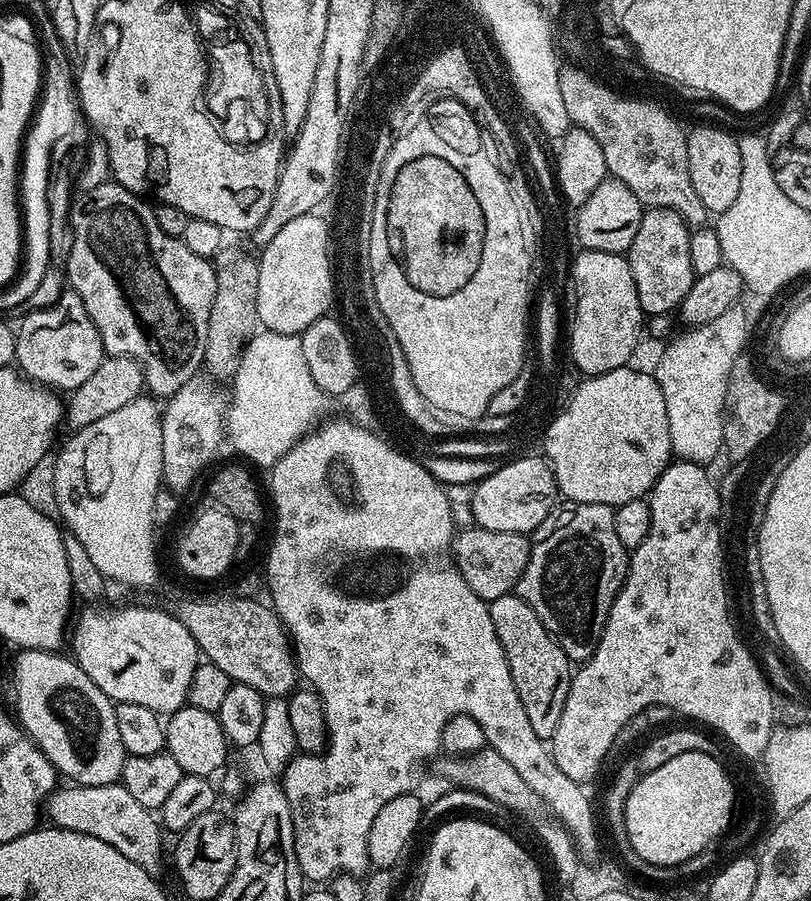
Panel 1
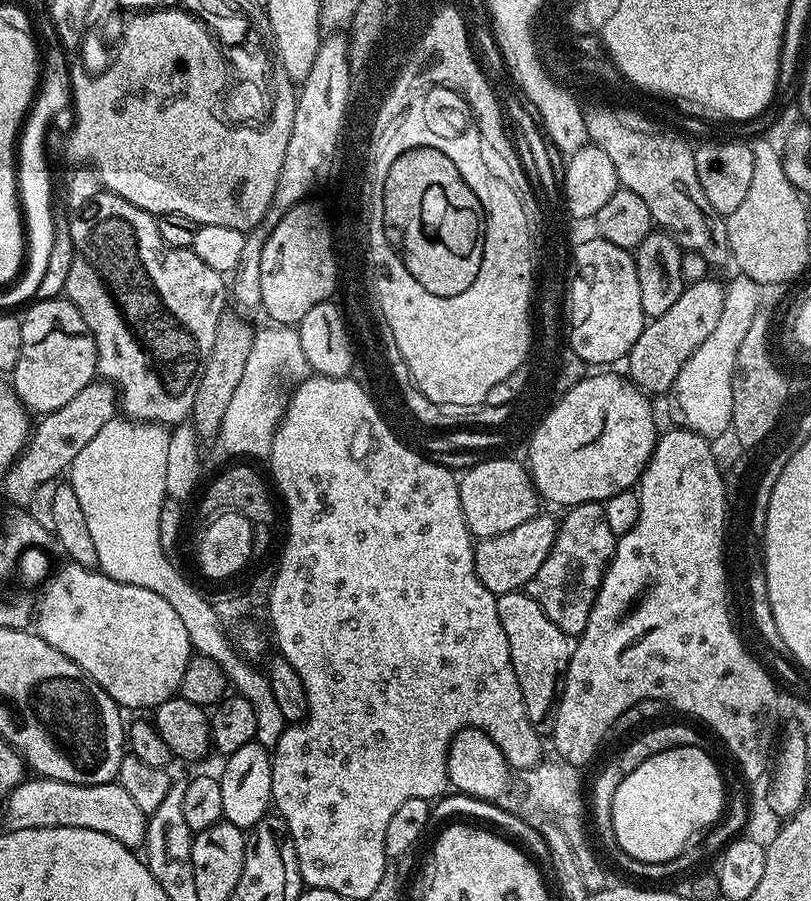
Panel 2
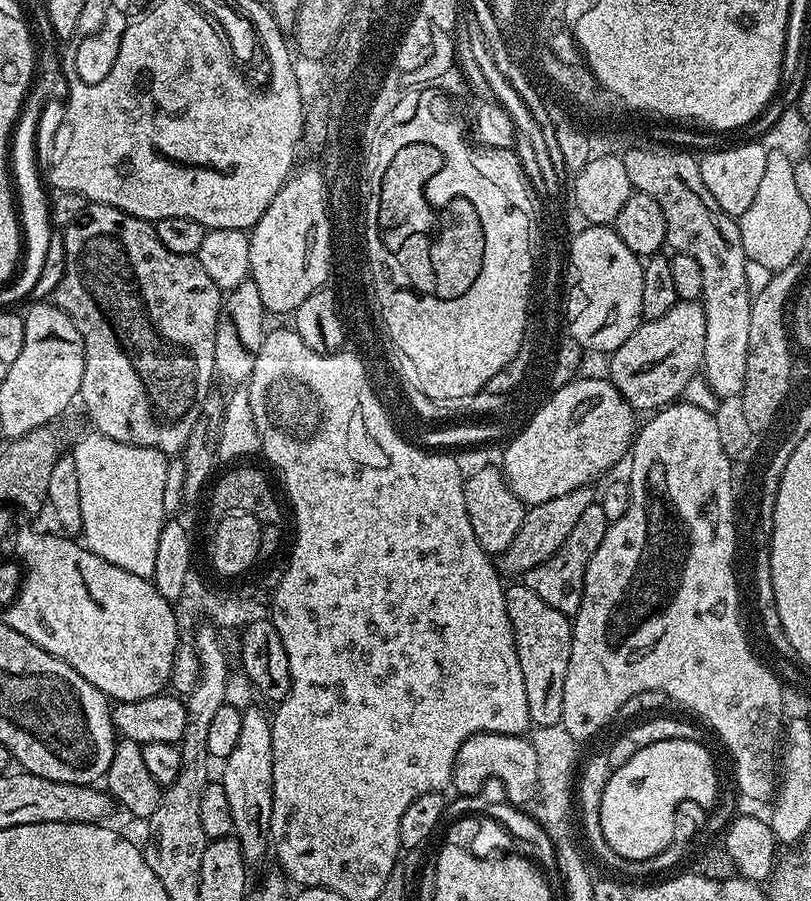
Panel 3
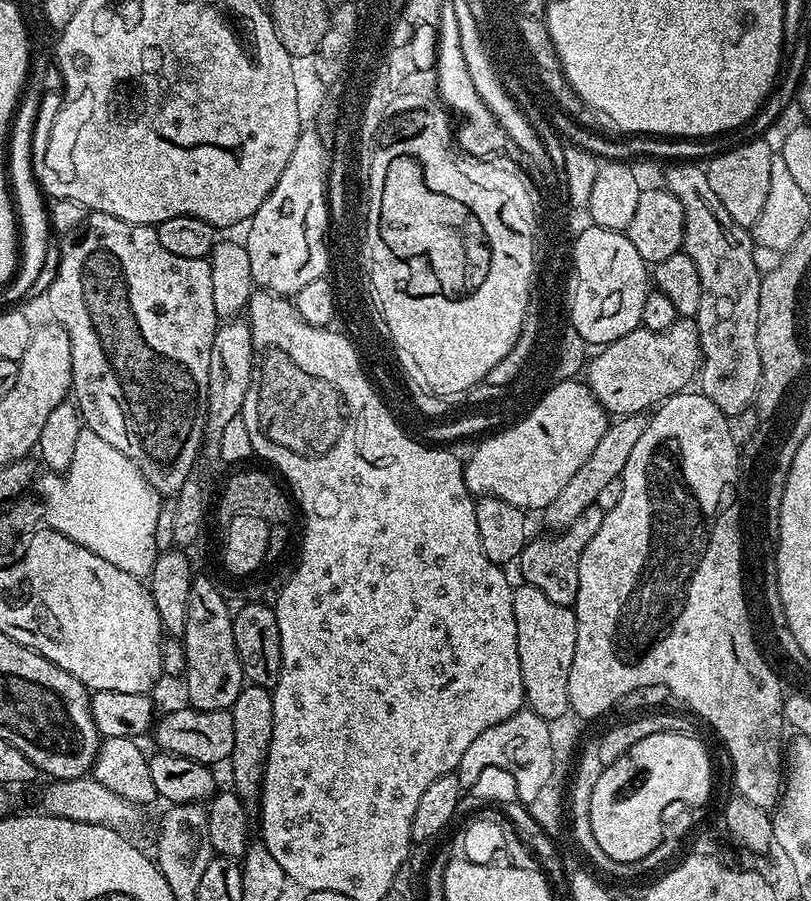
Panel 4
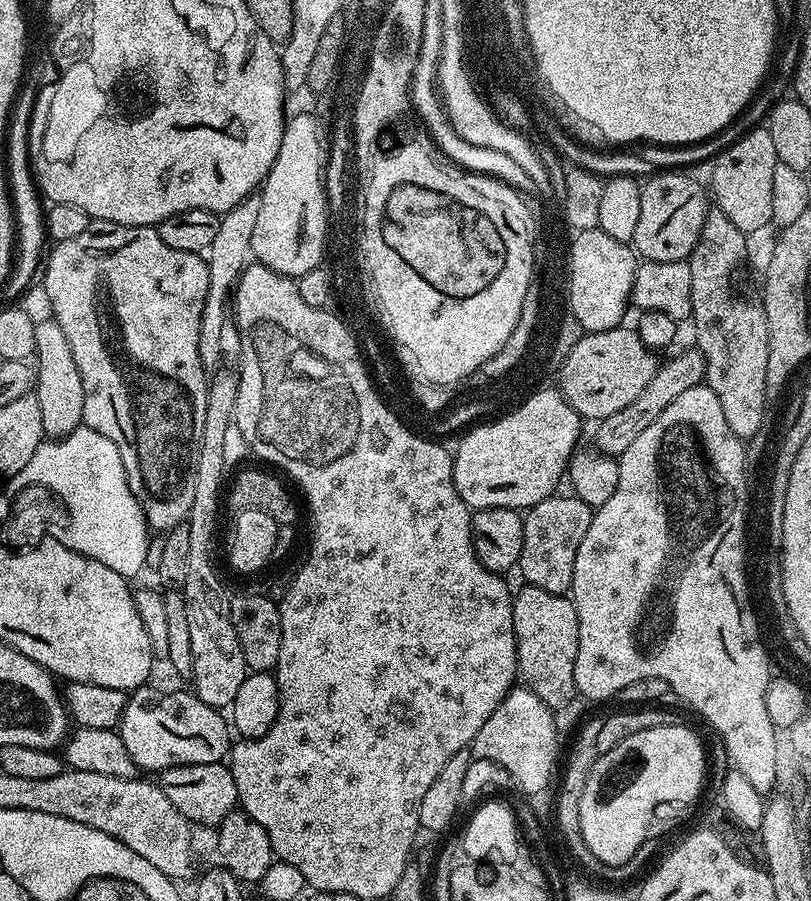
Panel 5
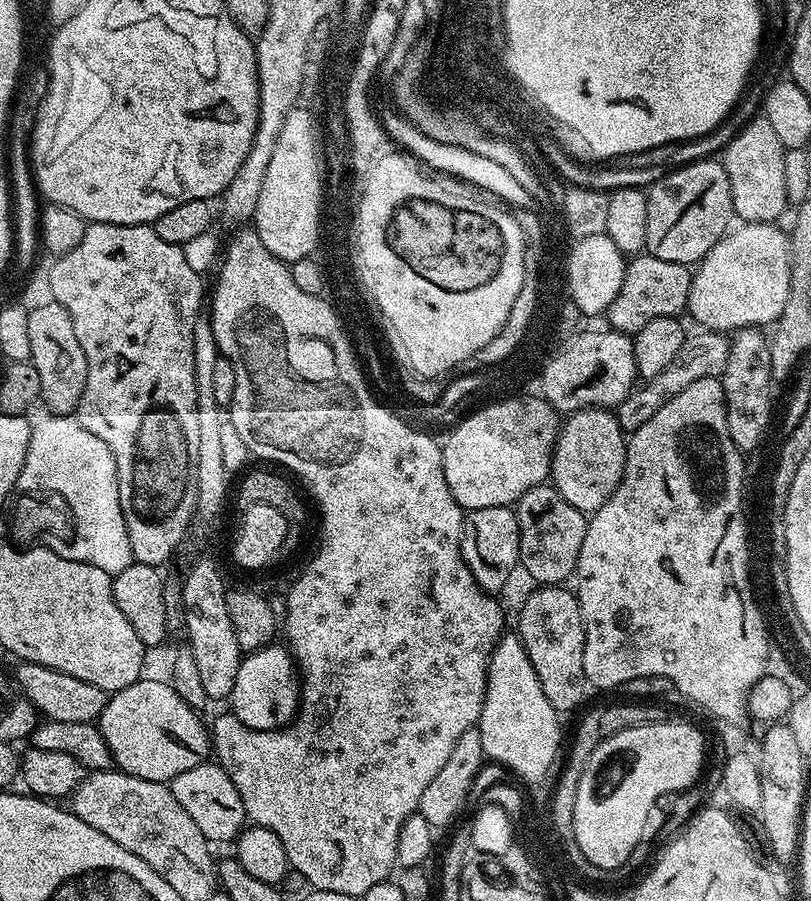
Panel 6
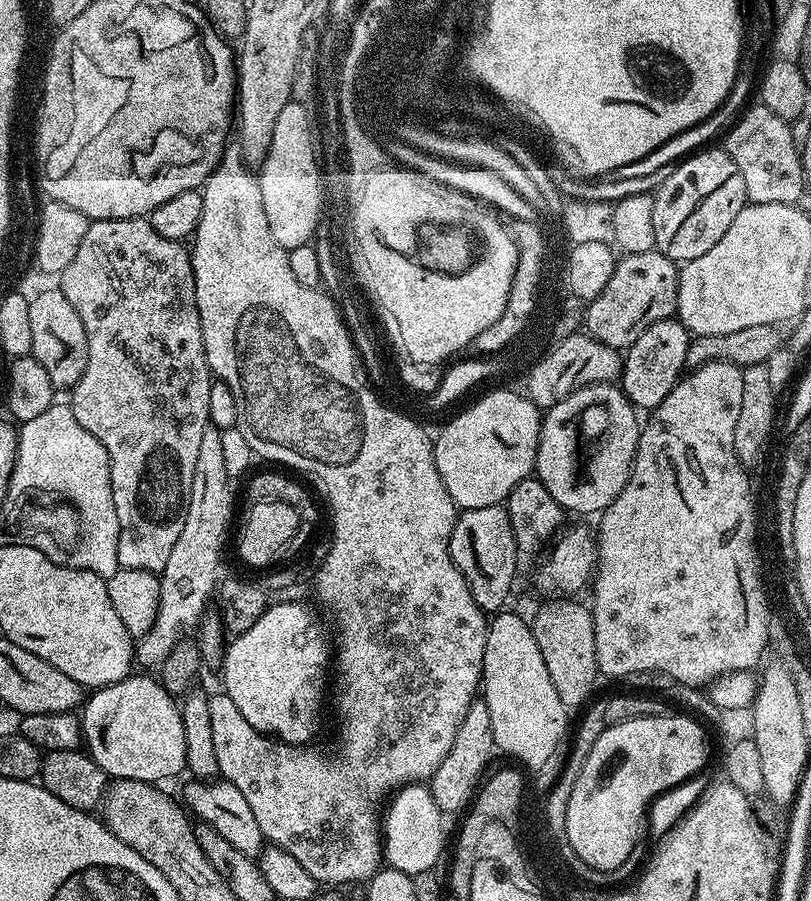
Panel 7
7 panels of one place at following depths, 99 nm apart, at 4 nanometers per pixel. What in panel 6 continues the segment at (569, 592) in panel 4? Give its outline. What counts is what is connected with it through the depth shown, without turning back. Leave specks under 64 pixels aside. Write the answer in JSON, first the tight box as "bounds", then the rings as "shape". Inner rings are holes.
{"bounds":[514,482,588,586],"shape":[[[545,482],[526,490],[522,498],[517,500],[514,511],[518,518],[518,534],[520,535],[520,562],[519,567],[528,571],[528,576],[540,586],[560,586],[565,583],[564,579],[571,577],[576,570],[578,562],[578,550],[582,550],[582,538],[586,538],[586,526],[588,516],[579,512],[551,483]]]}

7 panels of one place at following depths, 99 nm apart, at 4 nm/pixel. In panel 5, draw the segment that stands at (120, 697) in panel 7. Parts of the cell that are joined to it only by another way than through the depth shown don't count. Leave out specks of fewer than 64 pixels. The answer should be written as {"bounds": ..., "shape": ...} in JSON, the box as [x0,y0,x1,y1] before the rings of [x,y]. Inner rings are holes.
{"bounds":[118,686,230,774],"shape":[[[152,686],[135,689],[125,699],[118,731],[137,769],[145,768],[153,774],[174,766],[219,764],[230,752],[230,724],[225,713],[206,706],[206,702],[188,690],[164,692],[159,696]]]}

